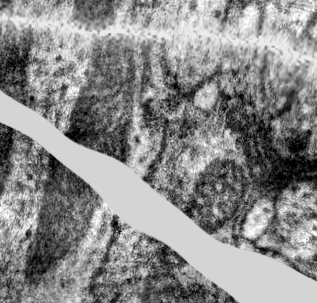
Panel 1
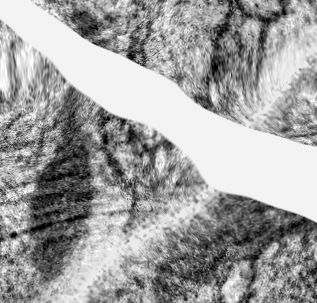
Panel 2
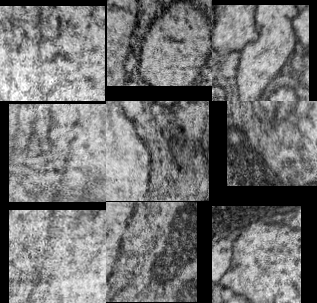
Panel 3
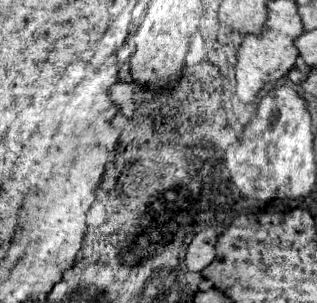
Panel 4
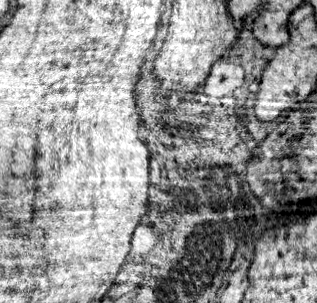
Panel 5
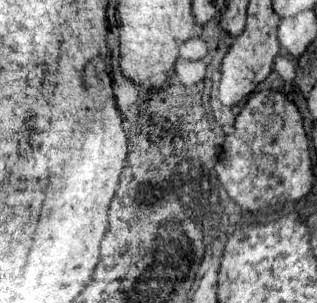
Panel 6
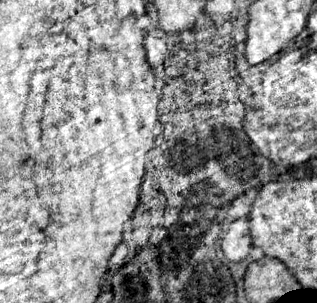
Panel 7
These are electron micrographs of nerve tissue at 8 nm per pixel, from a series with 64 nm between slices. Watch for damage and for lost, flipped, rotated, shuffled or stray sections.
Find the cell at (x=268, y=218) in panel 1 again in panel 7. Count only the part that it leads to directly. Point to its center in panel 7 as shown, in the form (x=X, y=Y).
(x=236, y=247)

